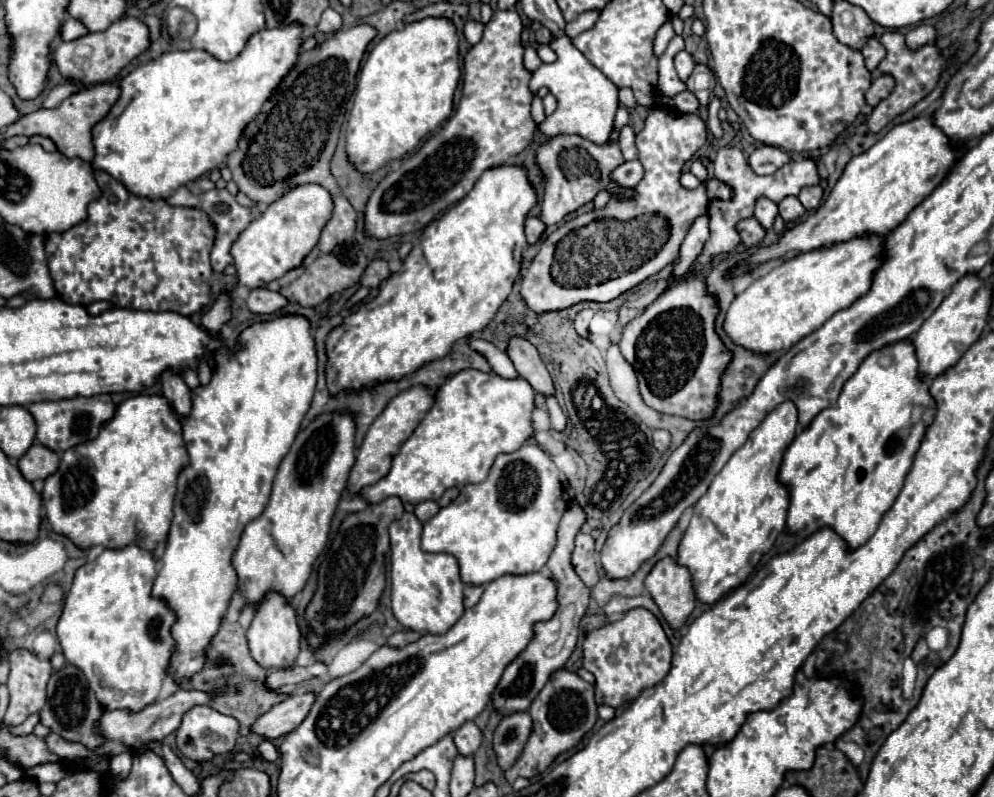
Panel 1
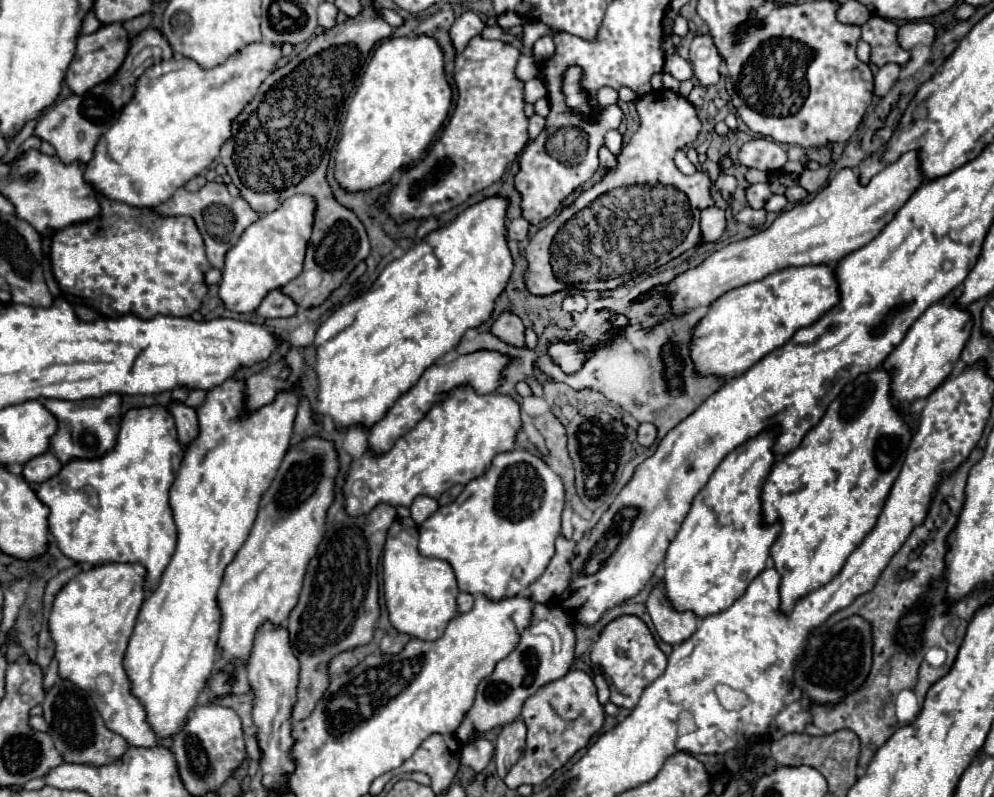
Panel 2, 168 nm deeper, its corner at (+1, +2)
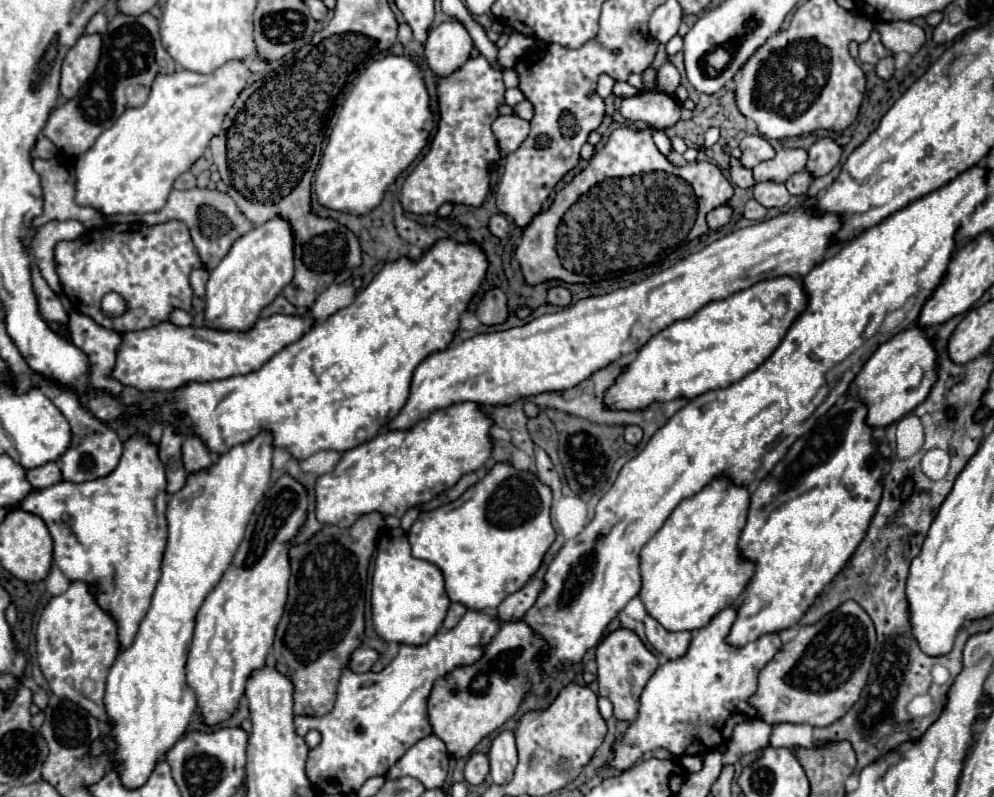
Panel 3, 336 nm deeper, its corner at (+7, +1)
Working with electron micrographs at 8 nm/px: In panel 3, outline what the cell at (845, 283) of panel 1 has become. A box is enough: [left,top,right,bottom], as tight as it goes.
[605,276,807,410]

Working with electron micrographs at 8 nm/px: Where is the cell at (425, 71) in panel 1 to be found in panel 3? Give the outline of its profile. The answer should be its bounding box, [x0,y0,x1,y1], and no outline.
[315,54,433,214]

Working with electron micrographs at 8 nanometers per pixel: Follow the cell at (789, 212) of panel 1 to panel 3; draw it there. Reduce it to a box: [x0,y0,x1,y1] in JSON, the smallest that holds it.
[785,170,811,196]

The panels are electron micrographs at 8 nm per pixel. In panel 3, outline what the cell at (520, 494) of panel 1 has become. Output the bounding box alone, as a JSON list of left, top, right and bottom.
[407,462,555,610]

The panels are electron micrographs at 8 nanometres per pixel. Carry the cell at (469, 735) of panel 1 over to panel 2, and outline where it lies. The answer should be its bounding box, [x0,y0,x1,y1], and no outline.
[461,739,493,771]

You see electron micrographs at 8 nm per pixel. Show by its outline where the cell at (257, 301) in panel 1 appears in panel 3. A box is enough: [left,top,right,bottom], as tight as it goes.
[261,294,297,318]

